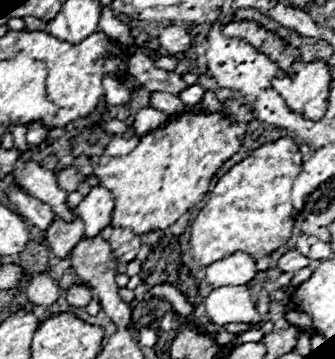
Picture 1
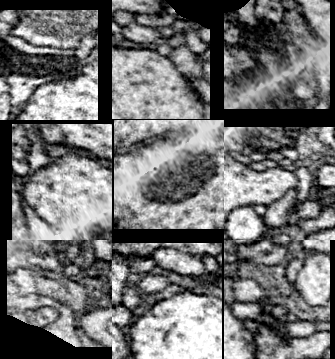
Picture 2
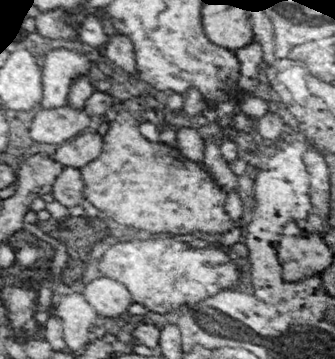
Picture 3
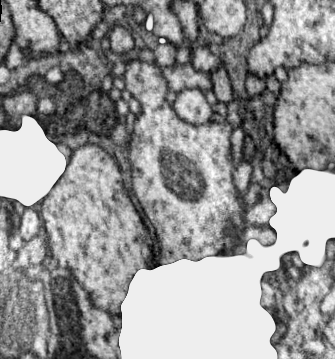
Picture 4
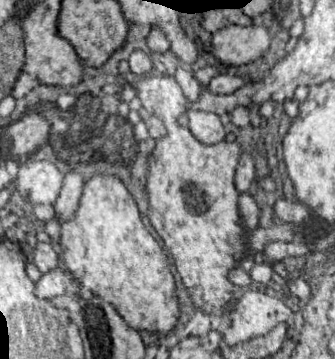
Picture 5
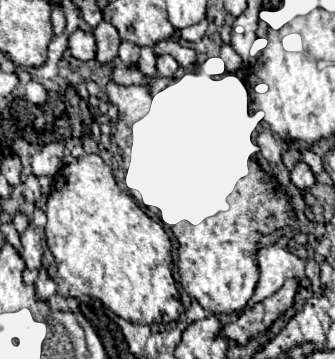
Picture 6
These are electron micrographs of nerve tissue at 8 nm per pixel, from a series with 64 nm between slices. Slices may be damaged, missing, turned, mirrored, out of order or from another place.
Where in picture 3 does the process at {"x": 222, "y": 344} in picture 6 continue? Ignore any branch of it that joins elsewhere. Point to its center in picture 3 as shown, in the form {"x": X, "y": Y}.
{"x": 301, "y": 255}

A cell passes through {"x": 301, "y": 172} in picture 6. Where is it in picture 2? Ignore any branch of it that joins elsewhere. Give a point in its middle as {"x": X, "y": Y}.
{"x": 115, "y": 269}

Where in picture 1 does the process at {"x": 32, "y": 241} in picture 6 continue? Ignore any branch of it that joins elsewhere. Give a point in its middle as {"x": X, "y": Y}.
{"x": 293, "y": 261}

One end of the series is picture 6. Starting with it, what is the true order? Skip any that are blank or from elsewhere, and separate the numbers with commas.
6, 2, 4, 5, 1, 3

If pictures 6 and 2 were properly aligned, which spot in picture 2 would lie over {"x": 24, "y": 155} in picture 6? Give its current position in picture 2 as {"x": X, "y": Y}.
{"x": 242, "y": 57}

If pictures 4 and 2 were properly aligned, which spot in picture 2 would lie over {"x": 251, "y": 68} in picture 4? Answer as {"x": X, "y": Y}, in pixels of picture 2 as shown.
{"x": 258, "y": 292}

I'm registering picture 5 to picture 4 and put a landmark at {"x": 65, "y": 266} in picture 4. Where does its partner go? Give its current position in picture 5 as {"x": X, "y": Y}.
{"x": 90, "y": 296}

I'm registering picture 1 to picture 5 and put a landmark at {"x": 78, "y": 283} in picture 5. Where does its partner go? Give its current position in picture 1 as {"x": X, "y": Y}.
{"x": 297, "y": 230}

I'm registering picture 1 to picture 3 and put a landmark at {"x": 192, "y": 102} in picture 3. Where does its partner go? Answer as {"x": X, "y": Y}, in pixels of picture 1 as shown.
{"x": 120, "y": 94}

